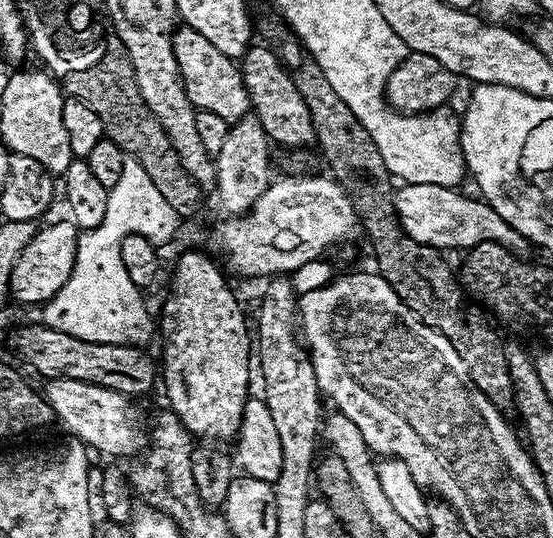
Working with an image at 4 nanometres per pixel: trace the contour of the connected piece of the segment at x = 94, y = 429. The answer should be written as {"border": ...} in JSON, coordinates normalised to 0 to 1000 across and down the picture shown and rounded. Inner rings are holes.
{"border":[[[90,704],[80,717],[78,732],[92,753],[101,784],[110,784],[125,799],[123,807],[145,816],[156,833],[184,838],[190,846],[241,846],[264,829],[266,809],[248,788],[248,764],[233,751],[239,749],[235,736],[134,704]]]}

